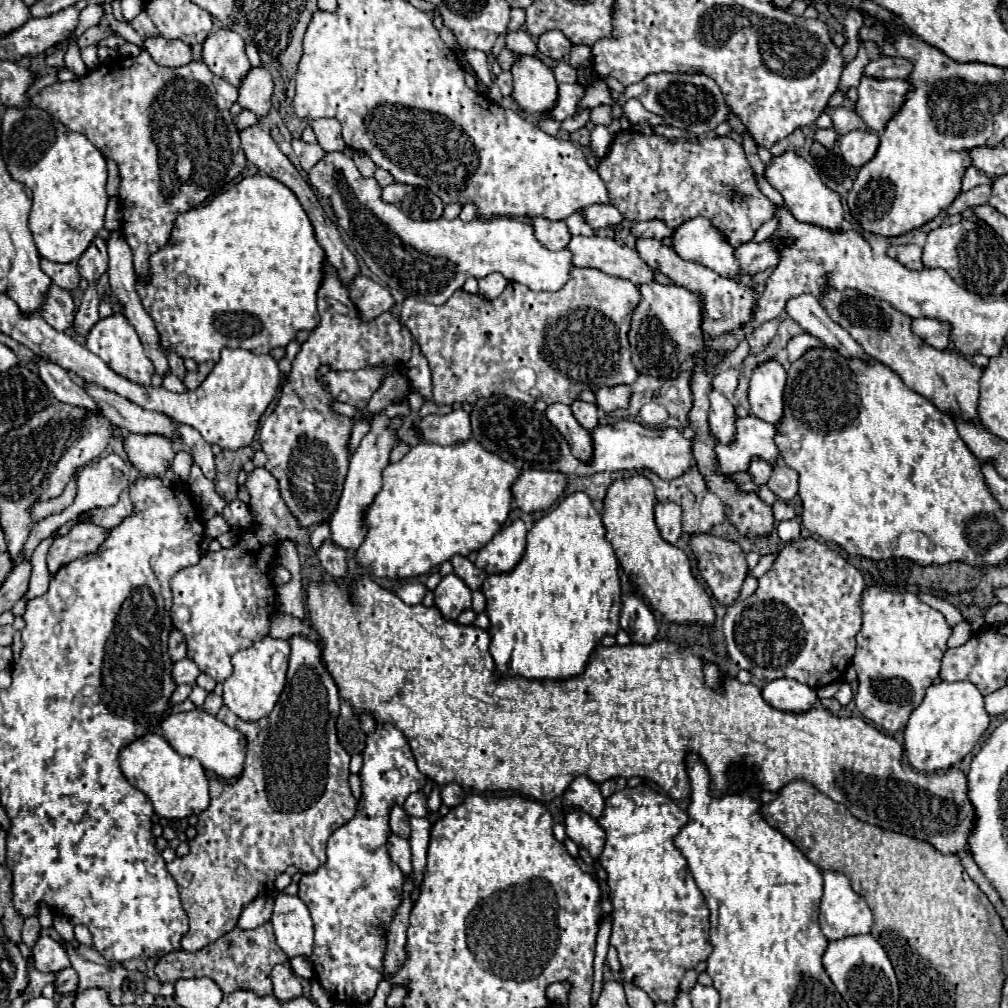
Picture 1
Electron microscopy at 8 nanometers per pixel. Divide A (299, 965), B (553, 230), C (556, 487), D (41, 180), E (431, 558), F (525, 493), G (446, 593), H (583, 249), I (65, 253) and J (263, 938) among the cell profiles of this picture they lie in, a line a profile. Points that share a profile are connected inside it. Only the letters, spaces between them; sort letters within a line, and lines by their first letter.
A
B
C F
D I
E
G
H
J

